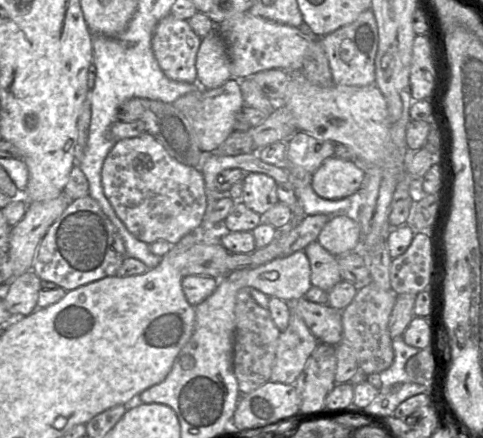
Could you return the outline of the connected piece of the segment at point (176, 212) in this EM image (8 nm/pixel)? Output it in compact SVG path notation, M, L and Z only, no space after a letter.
M145 132L136 137L125 138L117 141L112 149L109 151L103 163L101 182L104 194L112 205L115 213L124 223L128 231L138 240L147 244L151 244L159 239L163 239L169 242L171 245L174 245L179 242L185 235L194 232L199 232L200 238L200 227L203 223L203 218L207 207L207 189L205 187L203 175L200 172L199 168L182 164L174 159L172 156L170 156L163 145L159 141L157 141L153 135Z

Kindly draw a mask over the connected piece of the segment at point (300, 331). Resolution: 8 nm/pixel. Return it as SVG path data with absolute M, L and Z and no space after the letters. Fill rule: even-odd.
M291 310L288 326L278 338L270 382L294 384L319 343L303 319Z

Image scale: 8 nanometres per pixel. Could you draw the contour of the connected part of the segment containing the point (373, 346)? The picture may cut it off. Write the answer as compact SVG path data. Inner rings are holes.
M374 283L357 290L352 302L342 310L343 342L353 350L359 368L366 374L380 373L391 366L394 359L388 323L396 302L396 294Z

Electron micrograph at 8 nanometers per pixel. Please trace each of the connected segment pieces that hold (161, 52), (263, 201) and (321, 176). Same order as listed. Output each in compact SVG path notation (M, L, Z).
M170 13L154 29L152 50L169 79L197 83L196 58L201 41L202 38L193 31L187 20Z
M249 172L242 179L242 201L248 208L264 215L279 202L277 183L266 174Z
M332 156L312 174L310 184L321 198L340 200L356 193L364 178L363 165Z

